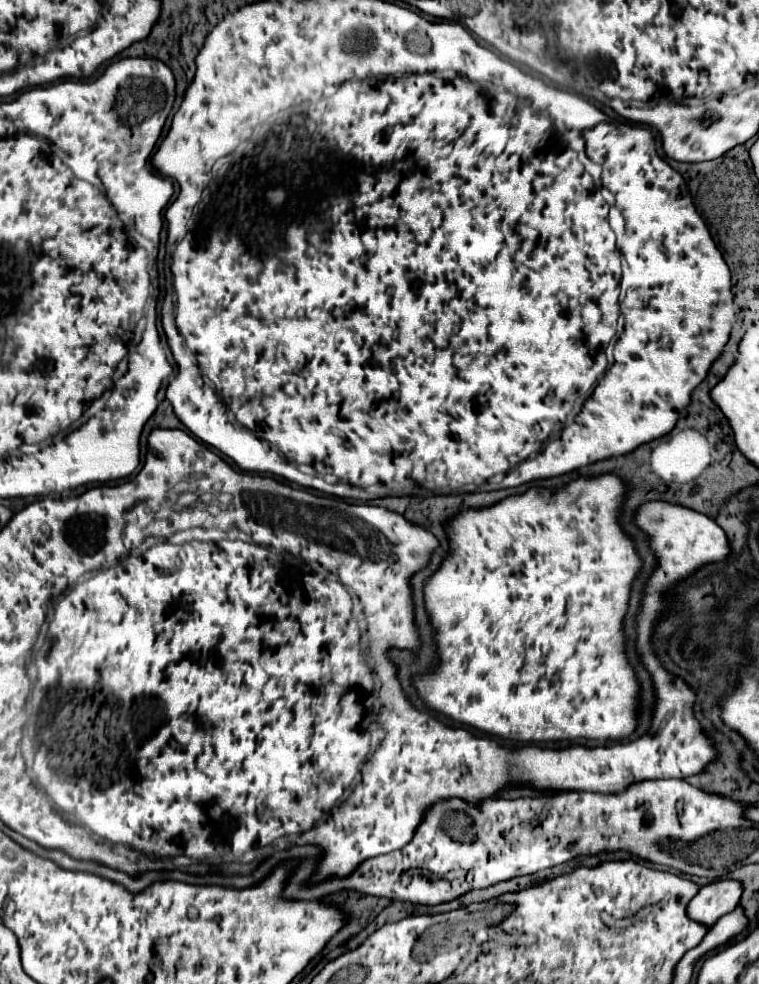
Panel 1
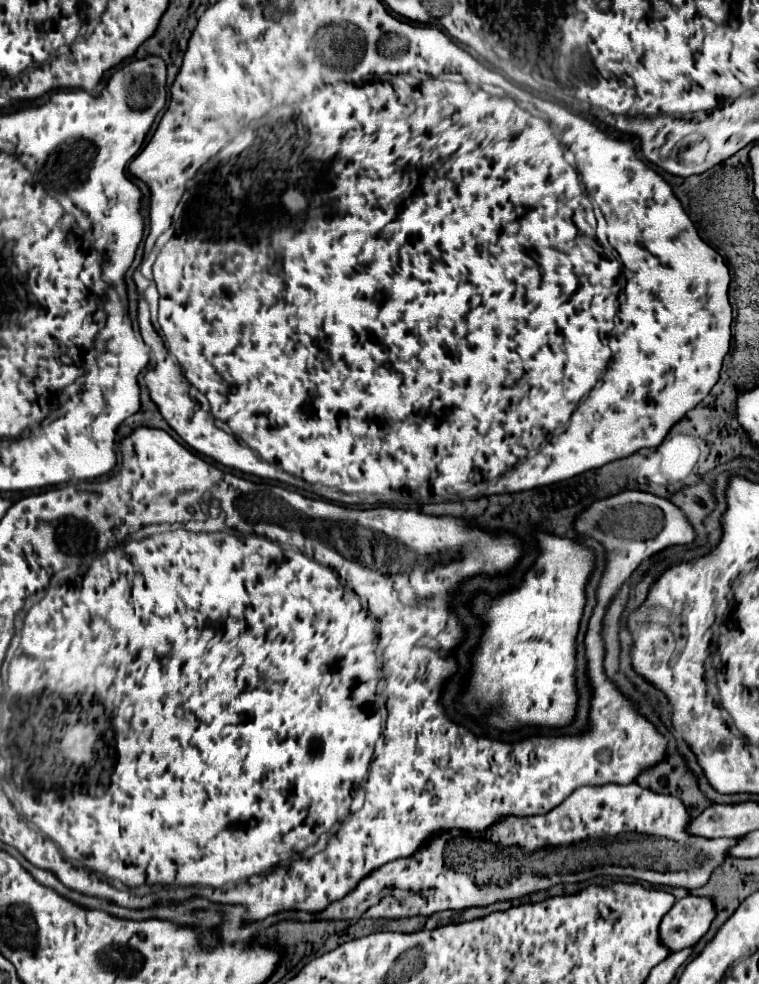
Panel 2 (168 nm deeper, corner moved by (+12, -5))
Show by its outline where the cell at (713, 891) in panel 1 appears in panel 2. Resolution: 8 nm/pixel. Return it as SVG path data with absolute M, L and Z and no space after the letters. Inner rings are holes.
M686 896L678 900L674 908L662 918L660 942L670 952L694 946L708 932L714 914L712 900L698 896Z

